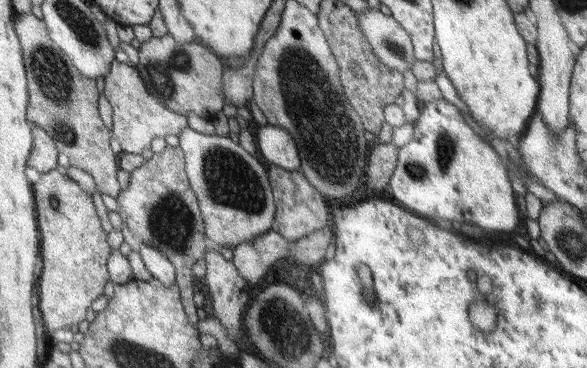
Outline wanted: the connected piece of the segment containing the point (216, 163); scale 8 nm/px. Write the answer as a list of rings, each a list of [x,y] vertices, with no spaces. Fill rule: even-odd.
[[[189,127],[182,128],[177,136],[178,147],[186,155],[186,171],[192,190],[197,195],[198,207],[201,211],[202,221],[206,225],[206,235],[213,242],[213,250],[217,252],[220,247],[233,248],[242,242],[250,241],[251,238],[263,234],[272,228],[273,222],[273,200],[271,200],[271,188],[265,176],[265,168],[249,156],[241,146],[231,142],[229,137],[205,136]]]

